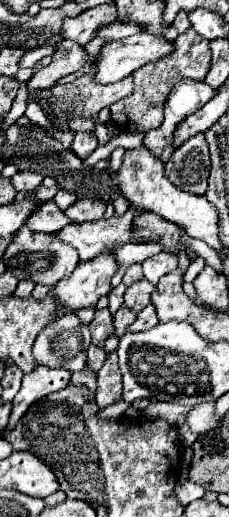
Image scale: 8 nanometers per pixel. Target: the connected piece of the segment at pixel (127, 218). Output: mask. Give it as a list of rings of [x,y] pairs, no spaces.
[[[129,209],[119,217],[113,215],[109,219],[99,219],[91,223],[67,225],[67,229],[61,229],[55,235],[75,247],[81,261],[91,261],[105,251],[113,251],[115,247],[121,247],[125,243],[135,243],[131,235],[131,229],[135,227],[135,215],[135,209]]]

